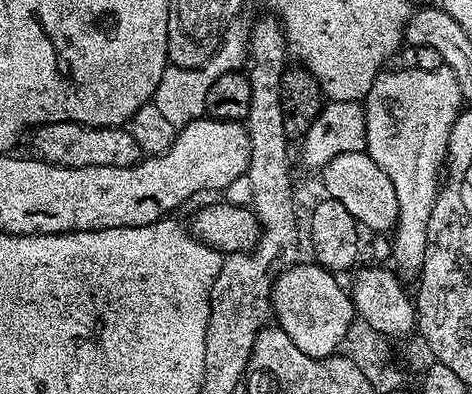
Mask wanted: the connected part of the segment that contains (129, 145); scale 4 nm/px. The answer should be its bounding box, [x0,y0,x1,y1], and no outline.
[31,123,142,167]

